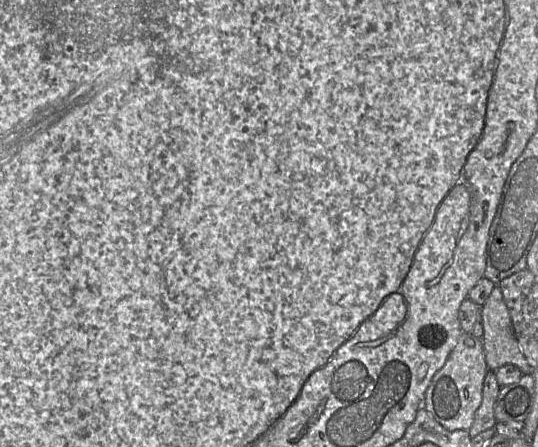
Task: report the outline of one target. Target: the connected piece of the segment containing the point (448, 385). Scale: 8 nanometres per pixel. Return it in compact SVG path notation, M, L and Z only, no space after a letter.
M461 332L445 364L433 376L423 407L448 431L469 430L482 401L483 383L488 371L482 339L471 332Z

